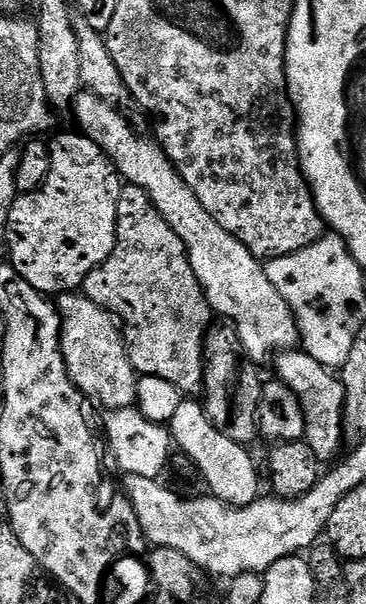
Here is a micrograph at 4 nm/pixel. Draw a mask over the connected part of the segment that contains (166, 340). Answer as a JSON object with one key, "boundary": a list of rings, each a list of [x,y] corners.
{"boundary":[[[125,183],[119,193],[115,249],[103,265],[87,273],[83,294],[117,316],[138,376],[163,378],[182,393],[200,392],[203,341],[215,312],[191,269],[183,241],[155,209],[151,197],[134,183]]]}

